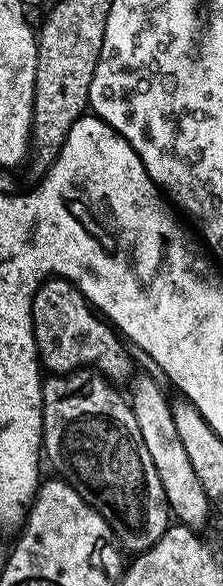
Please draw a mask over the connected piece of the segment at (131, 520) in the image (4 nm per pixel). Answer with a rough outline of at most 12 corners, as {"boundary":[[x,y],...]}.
{"boundary":[[42,385],[42,451],[127,552],[171,526],[127,396]]}

